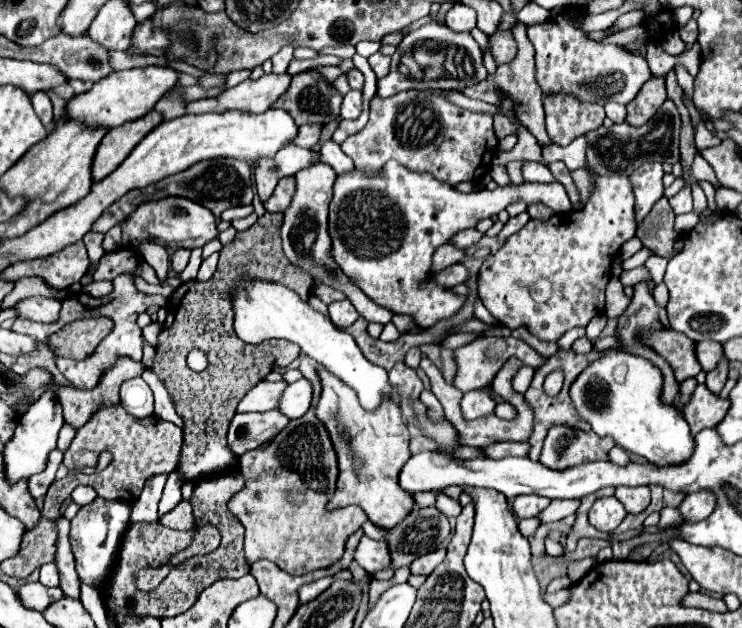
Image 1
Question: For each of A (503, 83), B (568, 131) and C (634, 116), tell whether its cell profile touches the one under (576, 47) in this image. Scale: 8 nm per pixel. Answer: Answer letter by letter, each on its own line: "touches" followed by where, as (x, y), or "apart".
A: touches (535, 60)
B: touches (575, 96)
C: touches (639, 91)

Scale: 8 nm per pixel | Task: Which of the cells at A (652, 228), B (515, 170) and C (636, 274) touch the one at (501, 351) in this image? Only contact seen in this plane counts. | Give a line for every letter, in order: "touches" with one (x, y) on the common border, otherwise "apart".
A: apart
B: apart
C: apart

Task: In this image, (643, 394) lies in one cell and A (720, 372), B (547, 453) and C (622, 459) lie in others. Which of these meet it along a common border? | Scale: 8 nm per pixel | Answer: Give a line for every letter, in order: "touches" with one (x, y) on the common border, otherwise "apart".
A: apart
B: touches (605, 435)
C: touches (622, 447)

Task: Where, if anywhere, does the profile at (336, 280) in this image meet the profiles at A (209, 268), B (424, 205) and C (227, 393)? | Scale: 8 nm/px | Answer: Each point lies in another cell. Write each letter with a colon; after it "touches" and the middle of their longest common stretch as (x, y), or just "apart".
A: apart
B: touches (336, 262)
C: touches (284, 252)

